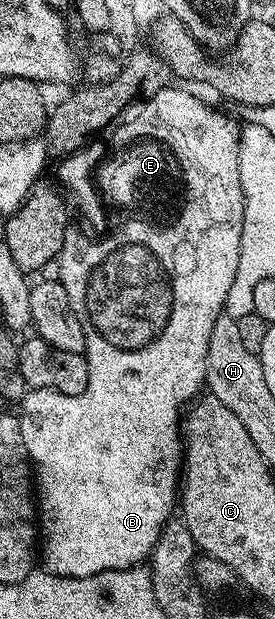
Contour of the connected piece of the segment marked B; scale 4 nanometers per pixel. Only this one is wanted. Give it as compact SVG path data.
M168 85L165 89L161 89L161 93L157 93L152 99L146 100L142 104L142 117L136 123L131 123L131 127L127 127L122 133L119 133L119 139L127 139L130 135L136 135L138 131L151 131L151 135L163 135L163 139L168 139L171 142L171 147L175 147L175 151L179 151L179 159L183 159L183 167L187 167L187 183L191 183L191 203L187 203L187 215L183 215L183 223L179 223L179 227L175 227L175 231L151 231L151 227L139 227L139 223L135 223L131 227L123 227L123 231L119 231L119 235L115 235L115 239L107 239L107 243L97 241L94 245L88 245L84 239L78 239L71 231L67 230L63 248L57 260L57 268L59 267L57 279L58 282L63 284L65 293L69 297L69 305L73 309L77 321L81 321L81 329L87 342L85 354L87 356L87 364L89 365L89 381L85 385L85 393L81 393L80 395L58 395L55 391L36 391L31 389L28 390L27 394L17 404L17 418L19 428L21 429L21 441L27 450L27 457L33 468L33 483L37 488L37 523L41 528L41 563L49 573L60 575L61 577L80 579L81 577L93 577L97 573L105 573L106 571L120 571L126 567L137 567L150 556L152 549L155 548L155 541L159 536L159 530L162 529L163 524L168 519L172 518L173 512L177 507L177 488L181 483L181 412L204 390L207 381L209 333L213 331L213 325L217 321L217 317L224 314L223 306L225 305L225 297L229 297L229 285L233 285L233 277L237 277L237 257L240 253L241 225L243 224L243 190L241 189L241 173L239 172L239 136L241 134L241 127L240 124L235 124L233 120L226 119L221 112L214 111L213 108L199 103L197 96L190 95L189 92L182 91L181 88L175 86L179 85Z

